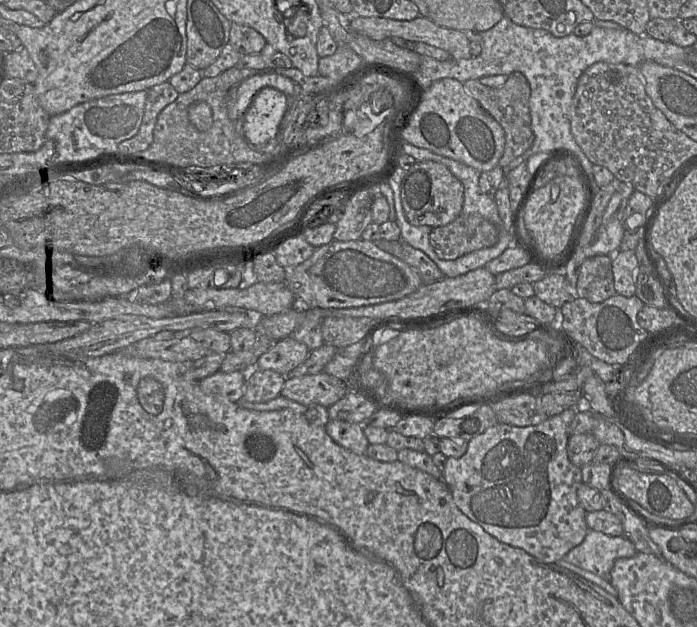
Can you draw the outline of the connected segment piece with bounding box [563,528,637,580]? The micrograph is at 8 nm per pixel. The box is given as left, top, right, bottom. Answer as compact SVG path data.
M588 528L583 542L571 549L563 559L609 580L615 561L632 557L636 553L634 544L625 535L613 537Z

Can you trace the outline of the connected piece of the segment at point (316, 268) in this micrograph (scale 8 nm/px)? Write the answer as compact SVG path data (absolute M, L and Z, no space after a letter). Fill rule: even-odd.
M358 239L338 241L317 247L311 257L287 270L285 281L297 300L296 307L304 309L338 309L375 305L401 299L415 292L423 283L418 273L407 263L380 249L373 241Z

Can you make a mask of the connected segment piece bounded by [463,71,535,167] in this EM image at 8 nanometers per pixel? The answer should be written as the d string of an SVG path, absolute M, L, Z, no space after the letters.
M515 71L508 75L502 87L485 86L478 79L467 80L463 84L467 92L502 126L505 132L505 147L498 165L507 167L515 158L530 149L535 139L531 128L529 109L531 88L528 80L521 72Z

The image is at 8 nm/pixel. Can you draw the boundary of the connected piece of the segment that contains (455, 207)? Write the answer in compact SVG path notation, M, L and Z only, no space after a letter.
M432 160L416 161L406 171L401 182L400 195L404 213L414 226L435 228L447 225L461 214L464 203L461 181L444 164Z

